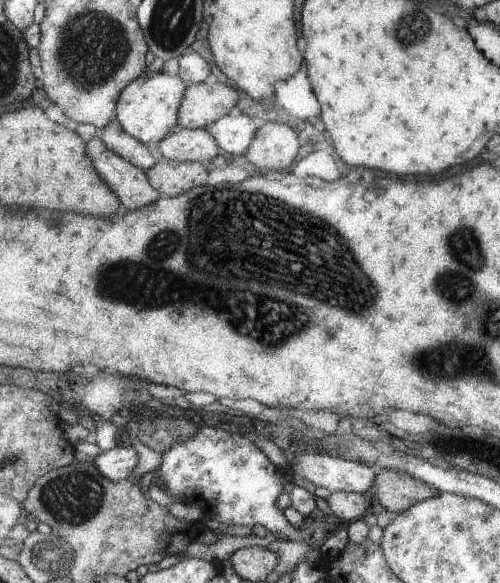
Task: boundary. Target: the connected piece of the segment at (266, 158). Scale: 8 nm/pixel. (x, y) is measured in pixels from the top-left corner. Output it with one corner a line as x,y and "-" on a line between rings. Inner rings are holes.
268,121
256,133
245,156
261,173
268,170
290,172
297,162
300,140
296,130
284,123

